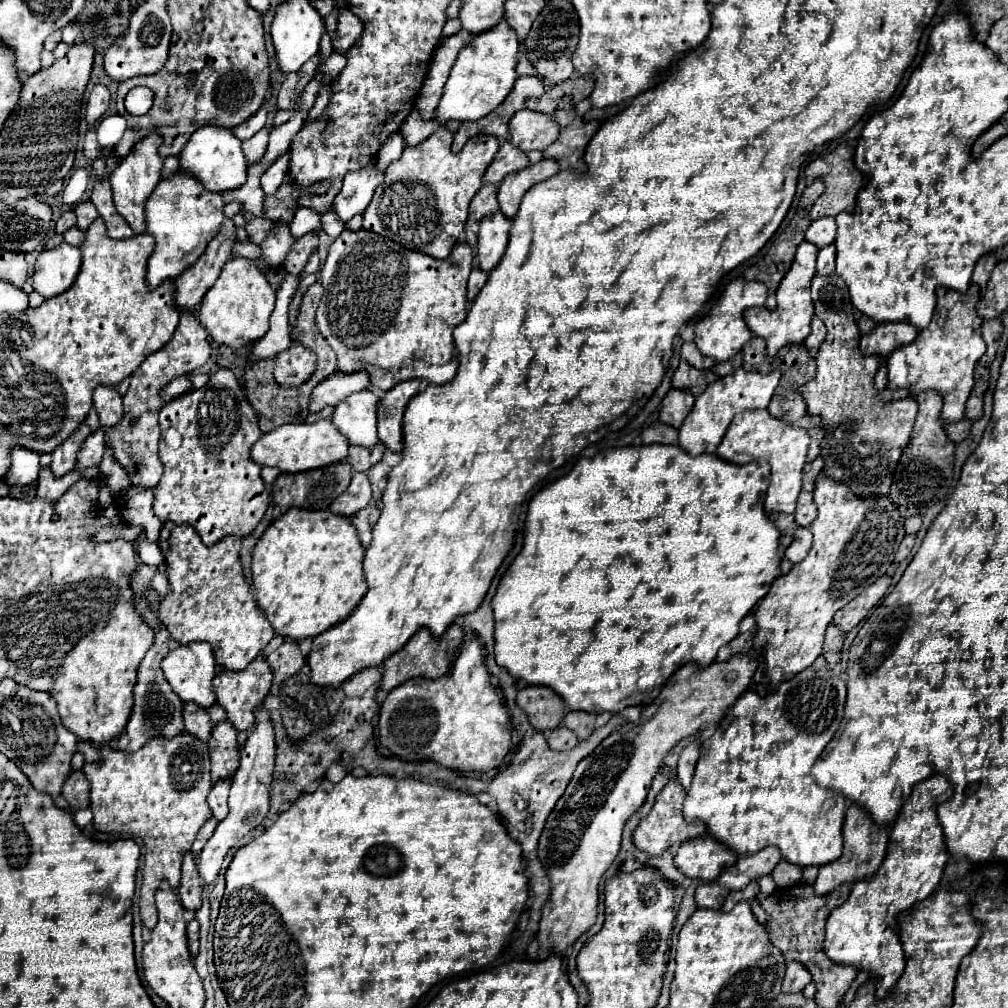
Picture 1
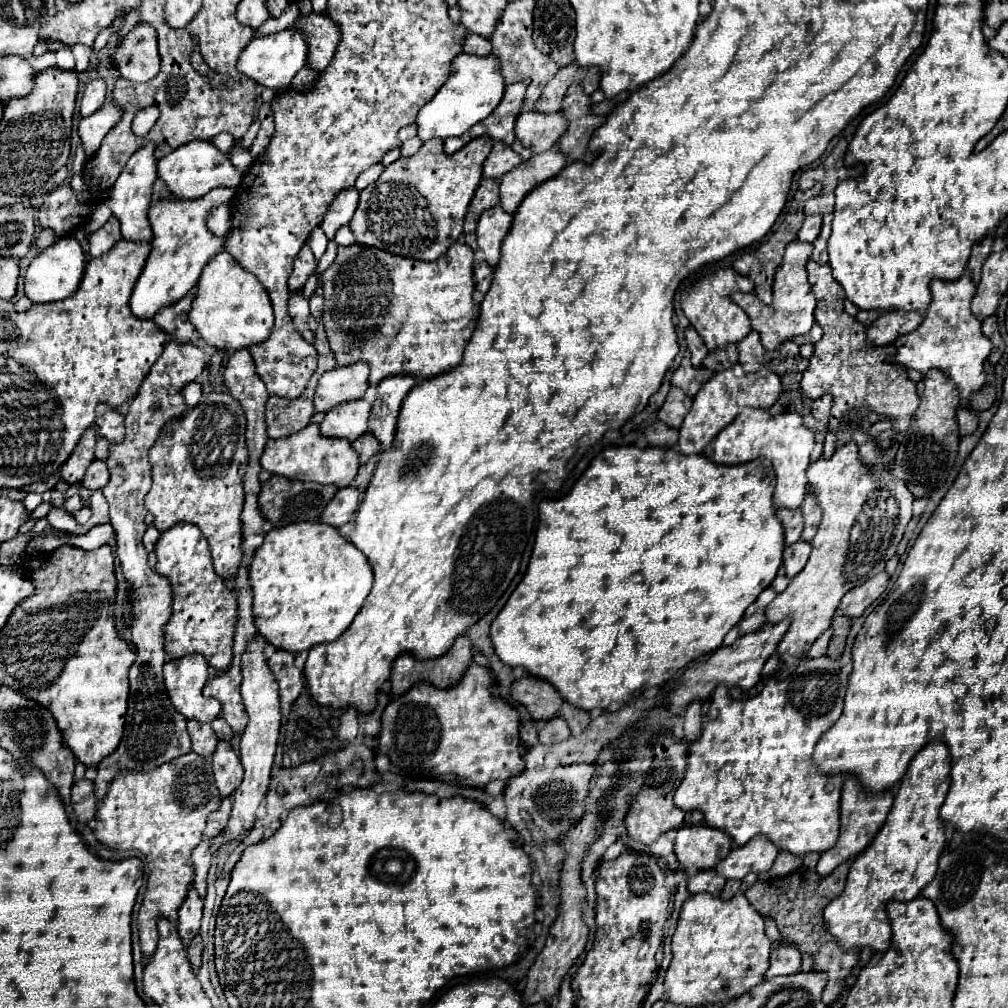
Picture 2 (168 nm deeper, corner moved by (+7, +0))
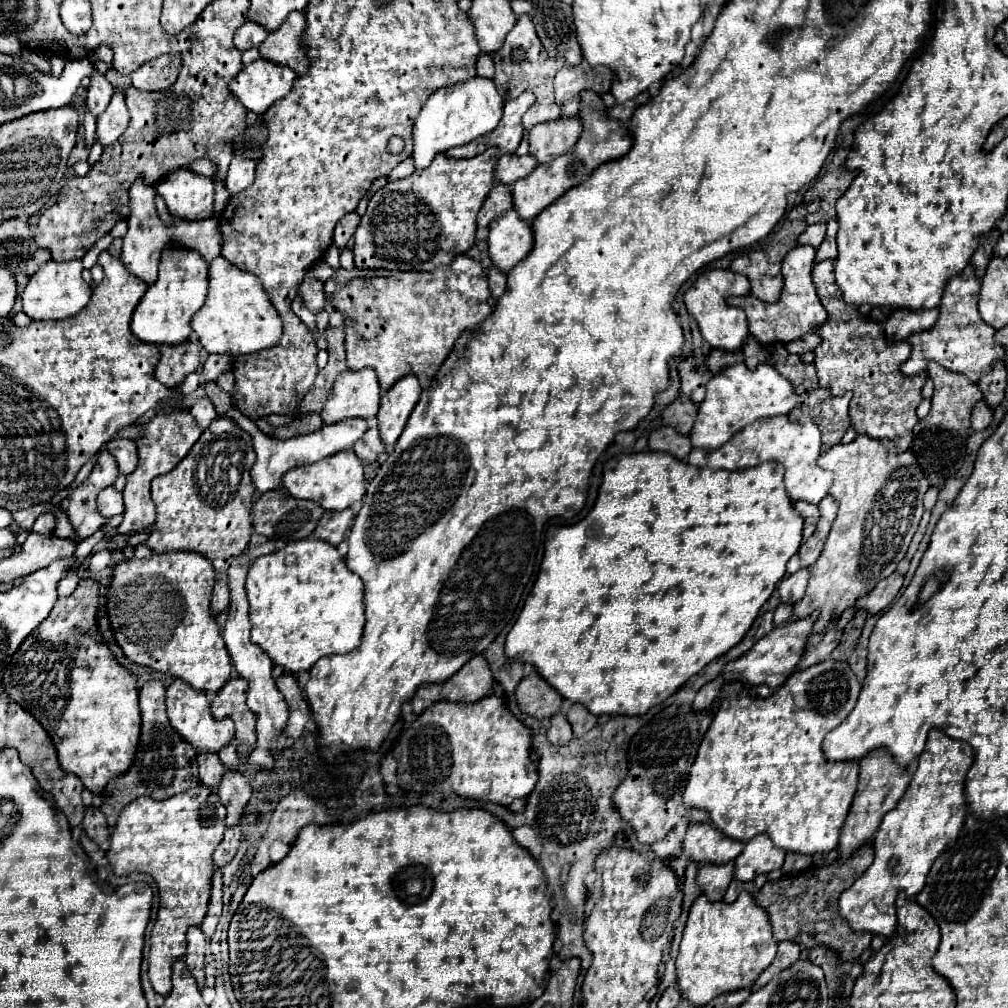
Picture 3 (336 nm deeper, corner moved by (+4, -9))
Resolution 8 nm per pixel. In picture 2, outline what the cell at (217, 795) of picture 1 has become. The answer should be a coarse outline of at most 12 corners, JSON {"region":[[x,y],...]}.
{"region":[[224,798],[220,808],[210,814],[204,838],[216,838],[226,828],[232,800]]}

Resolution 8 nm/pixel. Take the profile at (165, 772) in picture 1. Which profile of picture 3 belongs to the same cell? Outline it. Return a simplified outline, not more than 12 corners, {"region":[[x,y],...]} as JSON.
{"region":[[199,783],[127,803],[109,835],[115,875],[159,887],[149,981],[171,987],[171,959],[201,925],[219,795]]}

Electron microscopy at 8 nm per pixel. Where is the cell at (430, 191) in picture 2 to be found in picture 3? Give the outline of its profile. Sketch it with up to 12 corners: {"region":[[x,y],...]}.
{"region":[[495,147],[389,181],[353,235],[363,269],[433,271],[475,243]]}

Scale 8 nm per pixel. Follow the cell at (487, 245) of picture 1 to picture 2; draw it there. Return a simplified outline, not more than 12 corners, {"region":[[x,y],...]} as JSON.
{"region":[[502,206],[486,210],[476,228],[478,246],[492,268],[512,228]]}

